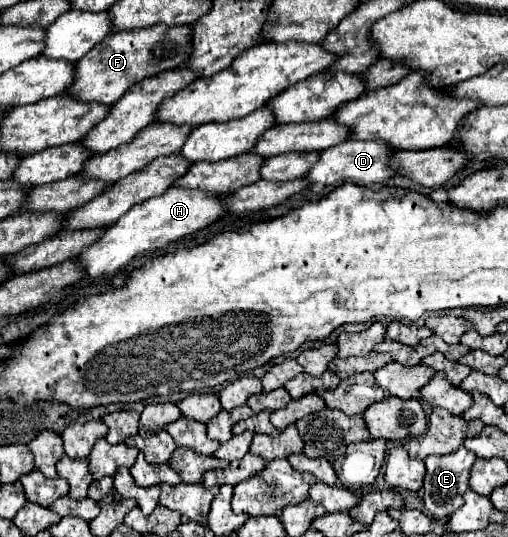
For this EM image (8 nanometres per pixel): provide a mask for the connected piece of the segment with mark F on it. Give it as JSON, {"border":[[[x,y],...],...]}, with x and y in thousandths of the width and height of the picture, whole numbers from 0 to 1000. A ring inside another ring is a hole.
{"border":[[[311,45],[307,52],[276,52],[276,60],[228,60],[150,115],[150,153],[134,164],[134,175],[161,190],[224,194],[260,156],[299,138],[354,127],[370,112],[370,67],[378,67],[378,48],[370,45],[354,52],[323,52],[323,45]]]}

